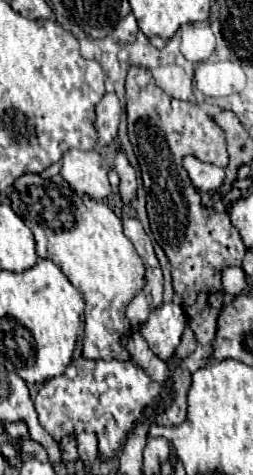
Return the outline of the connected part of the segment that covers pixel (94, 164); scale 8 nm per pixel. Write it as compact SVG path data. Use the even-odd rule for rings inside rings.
M71 149L63 155L61 161L61 177L77 191L77 193L87 193L89 197L93 197L95 201L103 201L109 193L111 193L111 185L107 179L109 173L109 163L97 153L97 151L79 151L79 149Z

